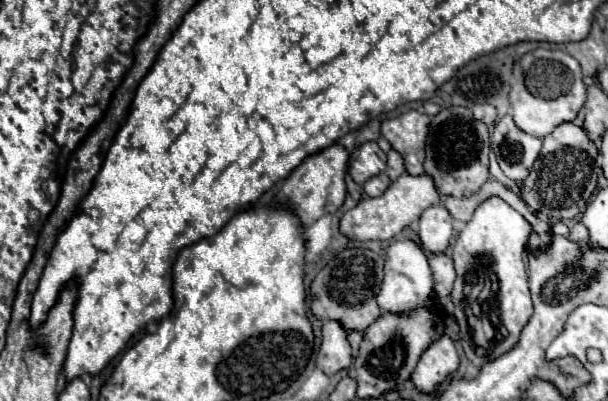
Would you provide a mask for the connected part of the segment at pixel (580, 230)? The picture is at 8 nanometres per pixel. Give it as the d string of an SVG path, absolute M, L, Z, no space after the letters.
M576 222L574 226L572 226L572 230L570 230L570 240L574 240L574 242L586 242L588 240L588 228L582 224L582 222Z

